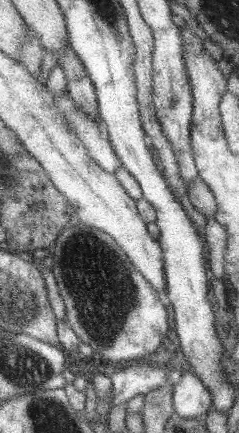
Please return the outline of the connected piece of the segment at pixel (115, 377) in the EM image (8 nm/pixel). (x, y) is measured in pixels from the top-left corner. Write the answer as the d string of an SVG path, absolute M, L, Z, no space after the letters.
M136 364L123 371L117 371L110 377L111 385L111 407L127 404L135 395L145 395L162 387L167 377L165 370L157 367Z

